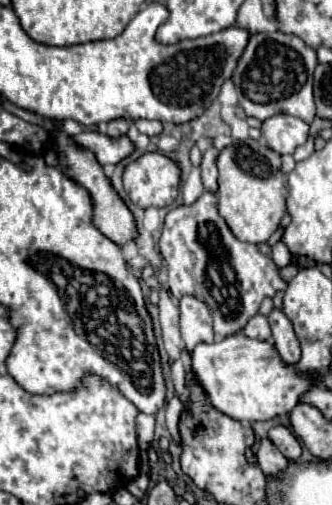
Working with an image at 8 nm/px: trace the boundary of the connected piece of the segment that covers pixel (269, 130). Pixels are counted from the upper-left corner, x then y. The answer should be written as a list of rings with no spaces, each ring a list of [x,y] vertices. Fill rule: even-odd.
[[[278,113],[262,121],[262,137],[270,149],[280,155],[290,155],[298,145],[304,145],[308,139],[308,123],[286,113]]]

